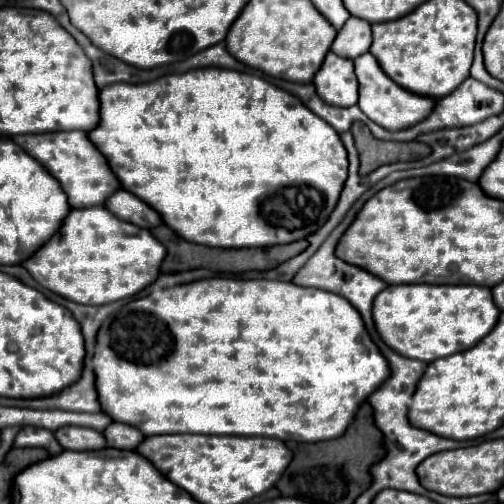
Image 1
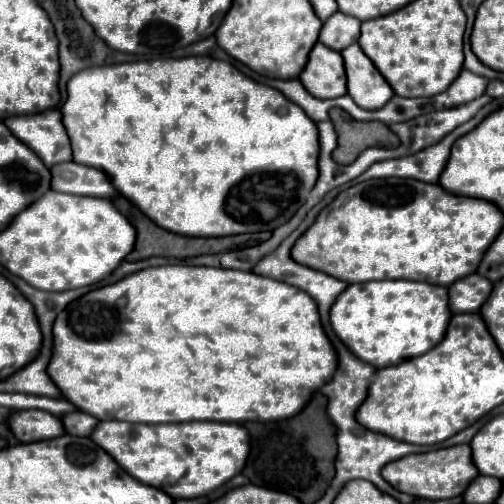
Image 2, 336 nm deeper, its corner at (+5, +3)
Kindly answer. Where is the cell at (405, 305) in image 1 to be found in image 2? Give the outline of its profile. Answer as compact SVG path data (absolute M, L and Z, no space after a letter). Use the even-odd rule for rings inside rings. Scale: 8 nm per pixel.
M410 280L350 284L330 310L332 328L340 340L374 368L394 366L432 350L444 338L450 318L452 310L446 286Z

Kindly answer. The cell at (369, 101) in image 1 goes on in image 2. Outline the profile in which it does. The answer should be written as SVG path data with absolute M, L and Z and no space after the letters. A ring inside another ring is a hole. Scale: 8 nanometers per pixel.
M358 44L348 46L342 52L346 76L348 76L348 96L360 106L368 110L382 108L392 96L390 84L380 76L378 68L364 56L362 48Z

